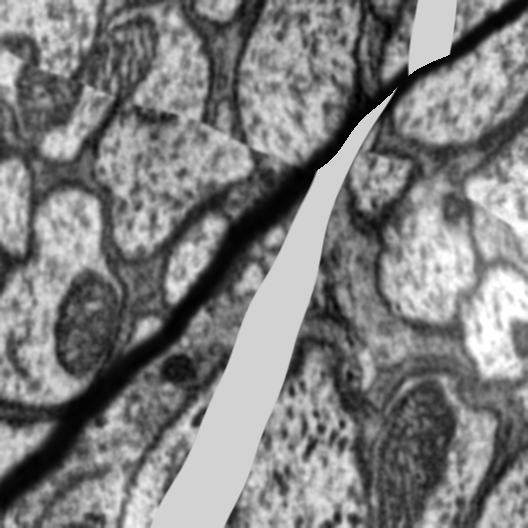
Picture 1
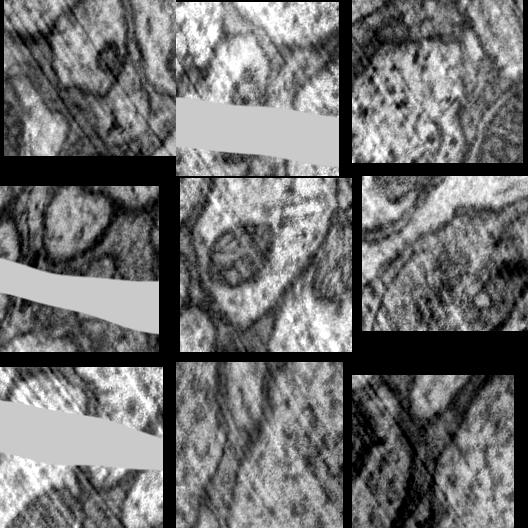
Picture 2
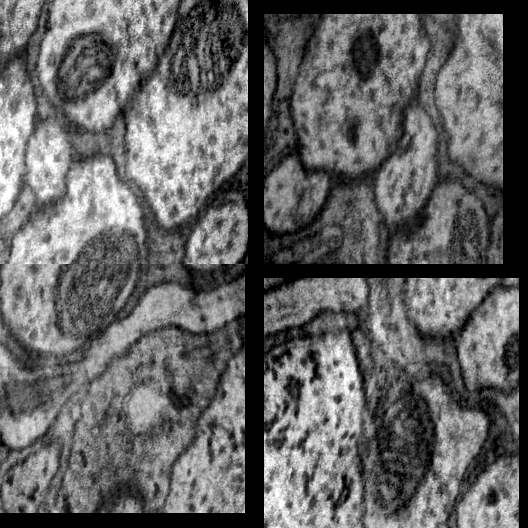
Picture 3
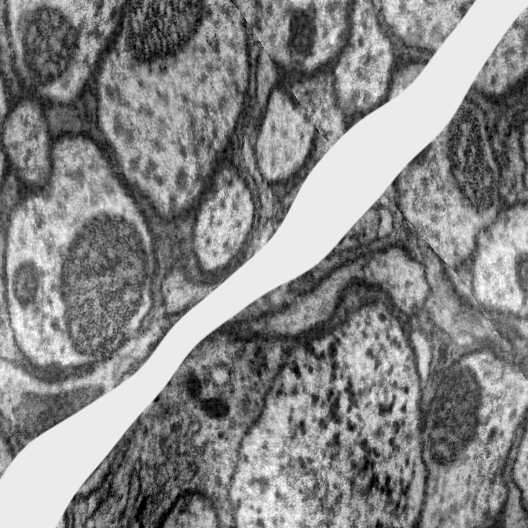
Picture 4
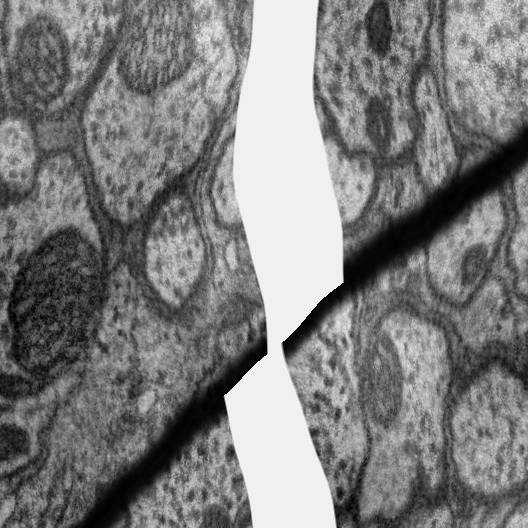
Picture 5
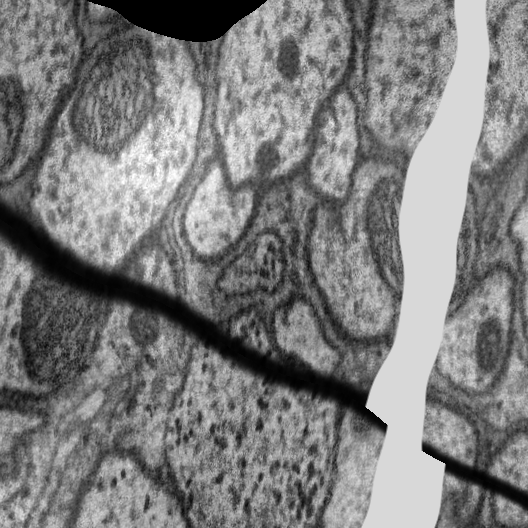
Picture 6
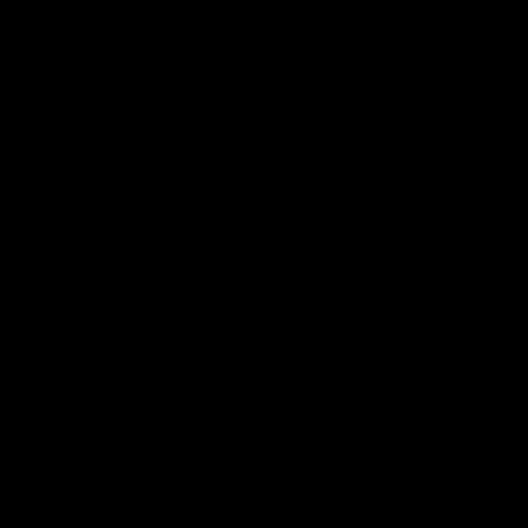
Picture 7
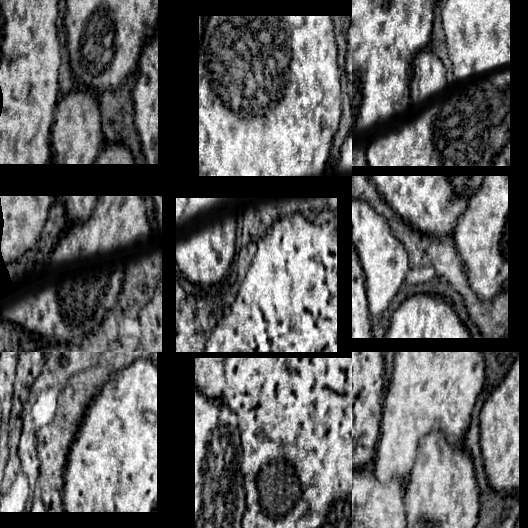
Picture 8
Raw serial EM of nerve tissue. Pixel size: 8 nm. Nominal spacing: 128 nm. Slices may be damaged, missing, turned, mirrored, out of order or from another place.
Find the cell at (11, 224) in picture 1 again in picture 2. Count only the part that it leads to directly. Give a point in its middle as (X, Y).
(191, 342)

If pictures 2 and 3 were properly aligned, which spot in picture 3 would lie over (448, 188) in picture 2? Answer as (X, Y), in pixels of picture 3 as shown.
(134, 322)

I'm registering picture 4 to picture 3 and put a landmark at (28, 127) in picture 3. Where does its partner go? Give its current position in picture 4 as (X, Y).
(1, 121)

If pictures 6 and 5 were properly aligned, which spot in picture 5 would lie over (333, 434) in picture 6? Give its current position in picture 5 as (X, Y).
(359, 389)

